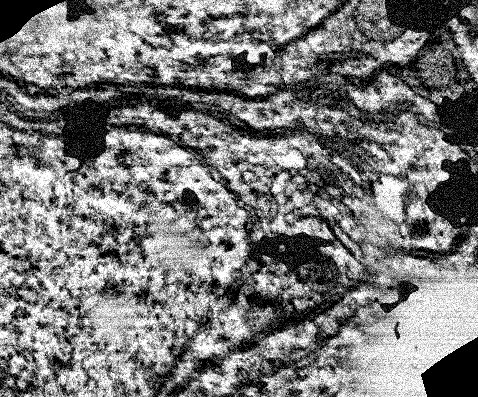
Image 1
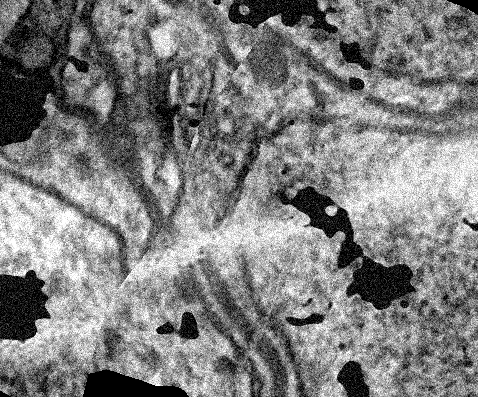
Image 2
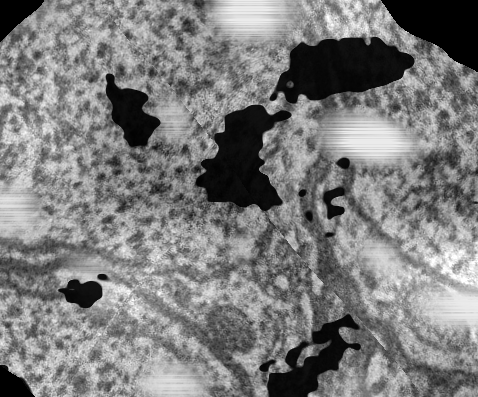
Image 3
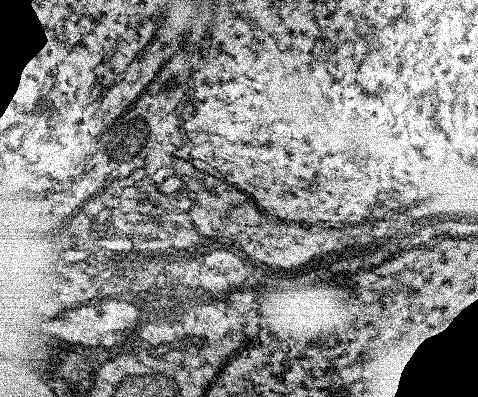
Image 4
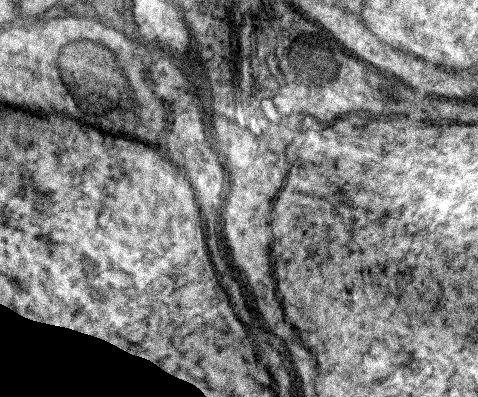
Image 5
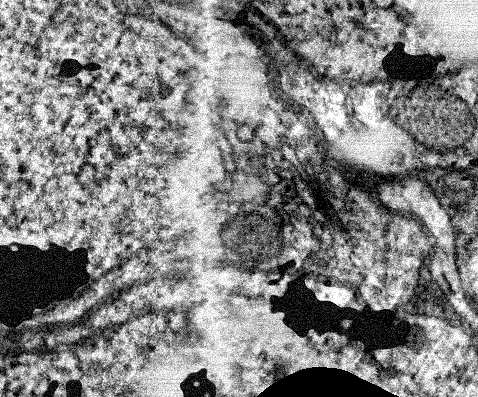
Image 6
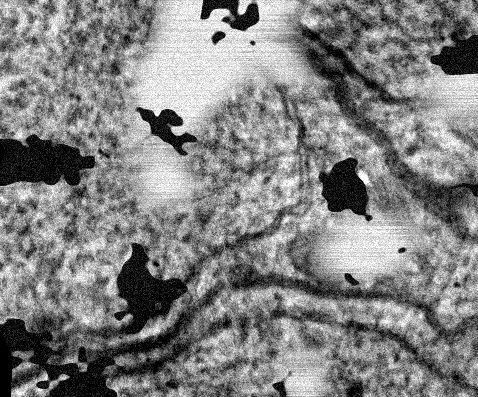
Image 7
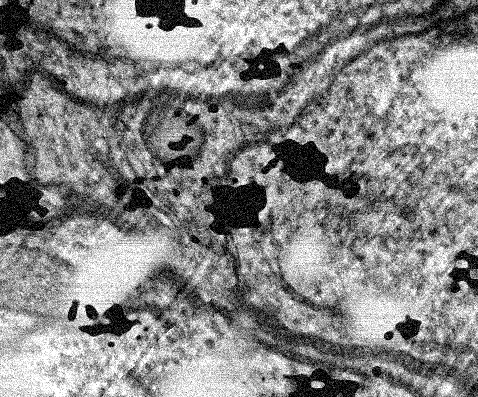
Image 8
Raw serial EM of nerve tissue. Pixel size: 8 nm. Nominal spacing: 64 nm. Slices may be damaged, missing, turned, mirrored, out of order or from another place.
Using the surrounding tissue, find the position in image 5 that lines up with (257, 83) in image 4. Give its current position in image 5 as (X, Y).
(408, 172)

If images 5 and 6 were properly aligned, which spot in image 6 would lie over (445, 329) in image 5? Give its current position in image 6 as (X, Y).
(16, 95)

